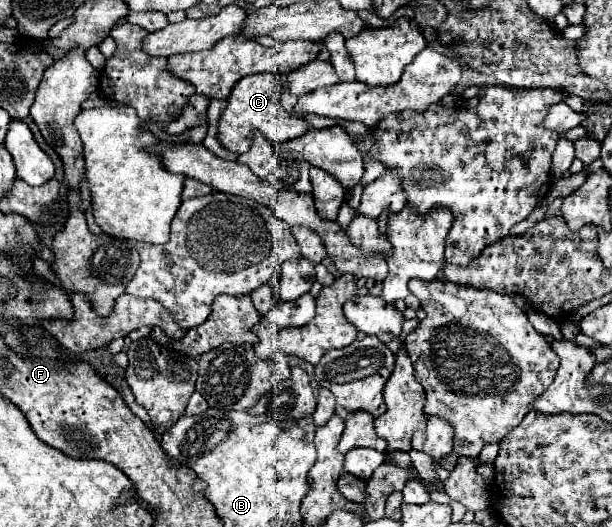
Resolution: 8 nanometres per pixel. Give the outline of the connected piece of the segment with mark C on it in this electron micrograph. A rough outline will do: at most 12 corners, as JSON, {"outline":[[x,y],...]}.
{"outline":[[281,77],[233,87],[217,139],[245,153],[255,131],[273,145],[309,131],[281,107]]}

